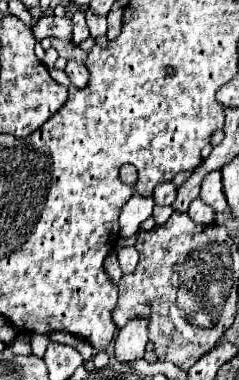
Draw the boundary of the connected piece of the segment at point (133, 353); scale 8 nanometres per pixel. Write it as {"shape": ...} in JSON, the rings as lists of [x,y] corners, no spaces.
{"shape":[[[145,318],[131,320],[125,328],[121,328],[115,338],[115,360],[121,364],[141,360],[145,354],[145,344],[149,340],[147,334],[149,330]]]}

